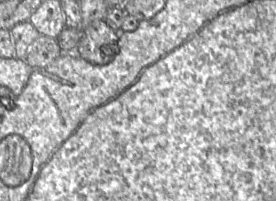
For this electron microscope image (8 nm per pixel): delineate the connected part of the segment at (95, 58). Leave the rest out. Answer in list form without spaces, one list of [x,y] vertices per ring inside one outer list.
[[[94,20],[81,30],[81,38],[73,53],[92,64],[106,65],[118,55],[118,38],[118,32],[104,20]]]

